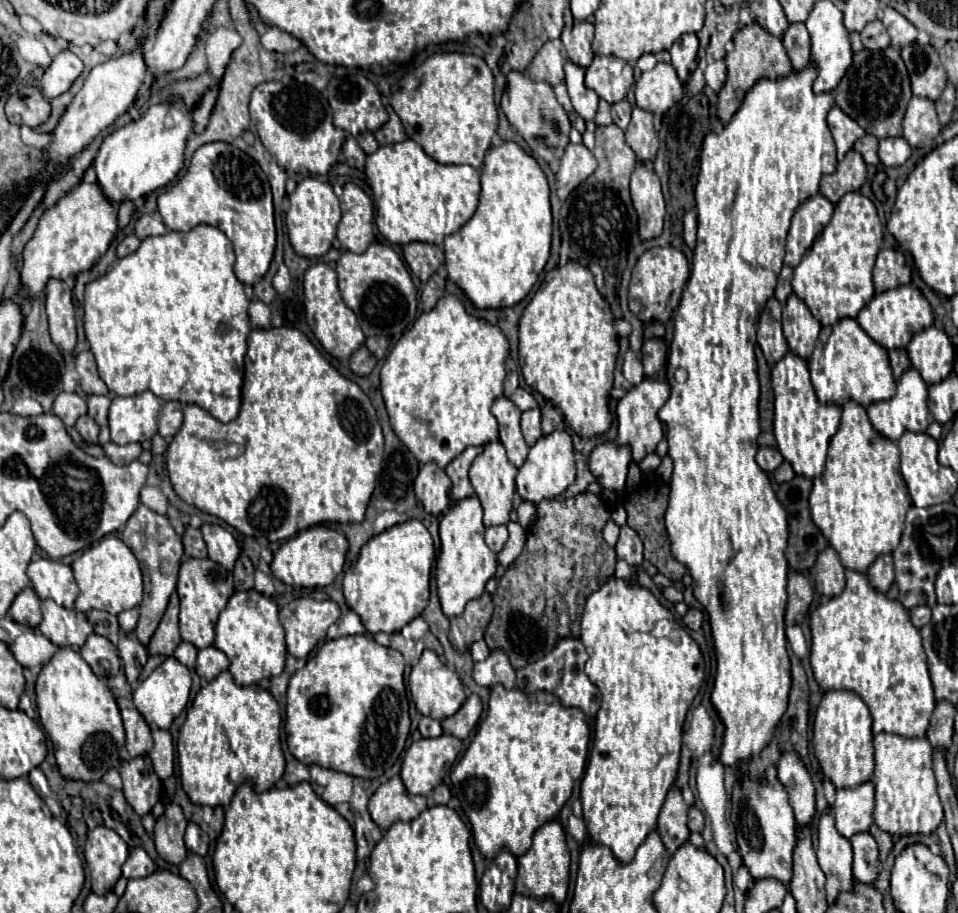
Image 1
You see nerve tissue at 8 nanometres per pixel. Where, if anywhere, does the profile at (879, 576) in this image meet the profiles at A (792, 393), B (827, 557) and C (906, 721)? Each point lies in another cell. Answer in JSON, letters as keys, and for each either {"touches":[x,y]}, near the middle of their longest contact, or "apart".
{"A":"apart","B":"apart","C":{"touches":[872,584]}}

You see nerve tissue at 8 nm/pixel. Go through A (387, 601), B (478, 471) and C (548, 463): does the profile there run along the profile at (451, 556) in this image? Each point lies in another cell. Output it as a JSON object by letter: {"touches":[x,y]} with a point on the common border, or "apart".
{"A":{"touches":[433,568]},"B":{"touches":[482,509]},"C":"apart"}

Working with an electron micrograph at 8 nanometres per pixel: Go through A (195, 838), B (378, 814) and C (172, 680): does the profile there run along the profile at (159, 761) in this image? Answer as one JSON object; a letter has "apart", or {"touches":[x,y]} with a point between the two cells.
{"A":"apart","B":"apart","C":{"touches":[160,727]}}

